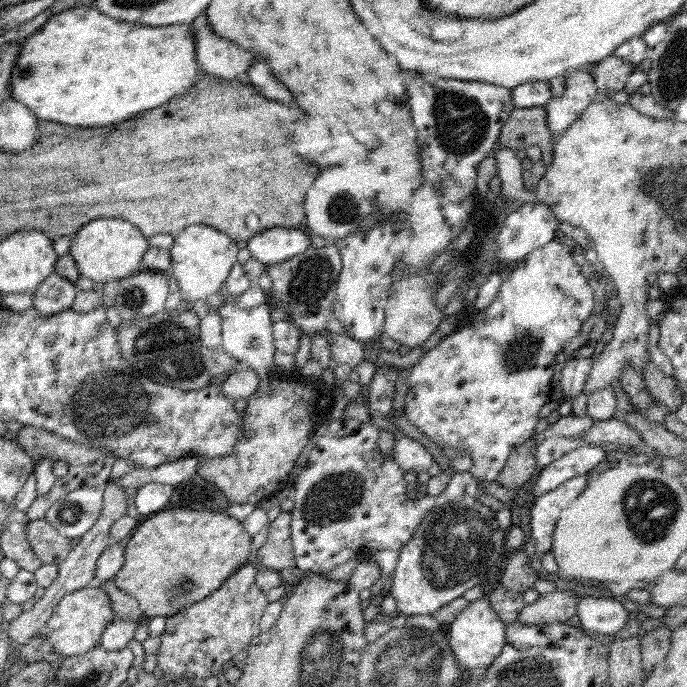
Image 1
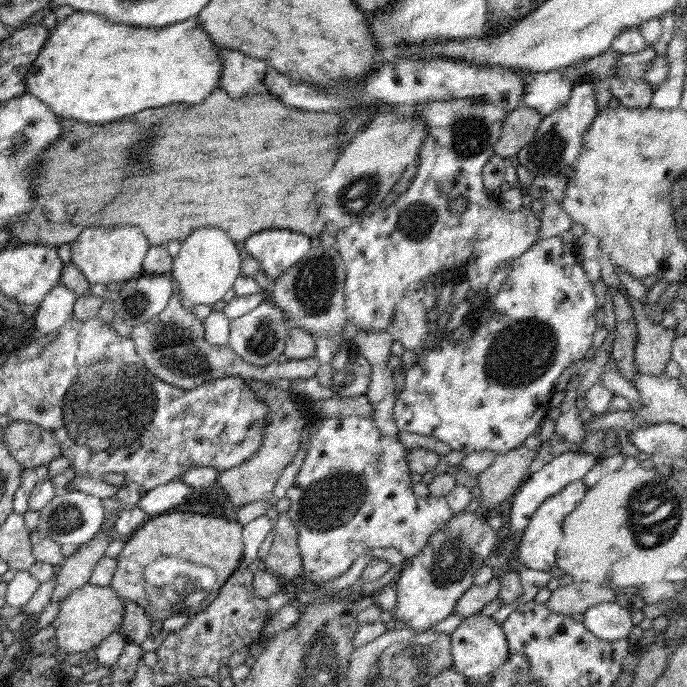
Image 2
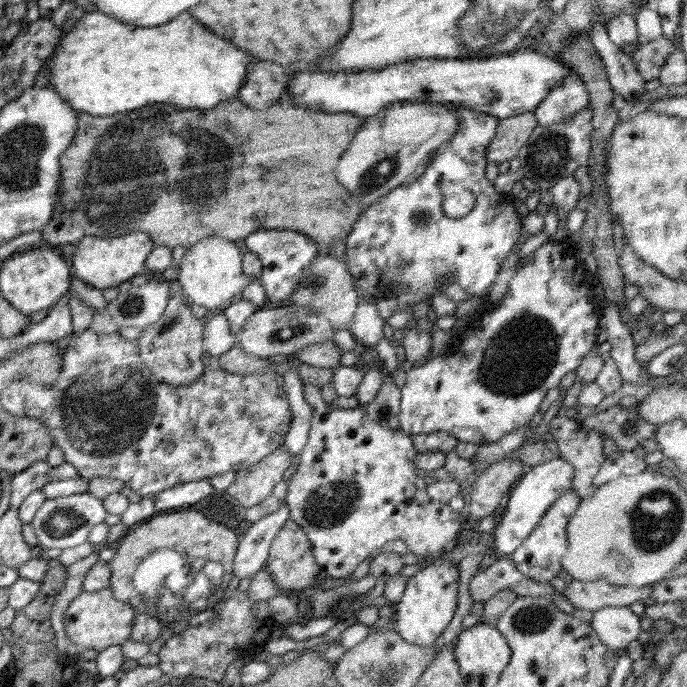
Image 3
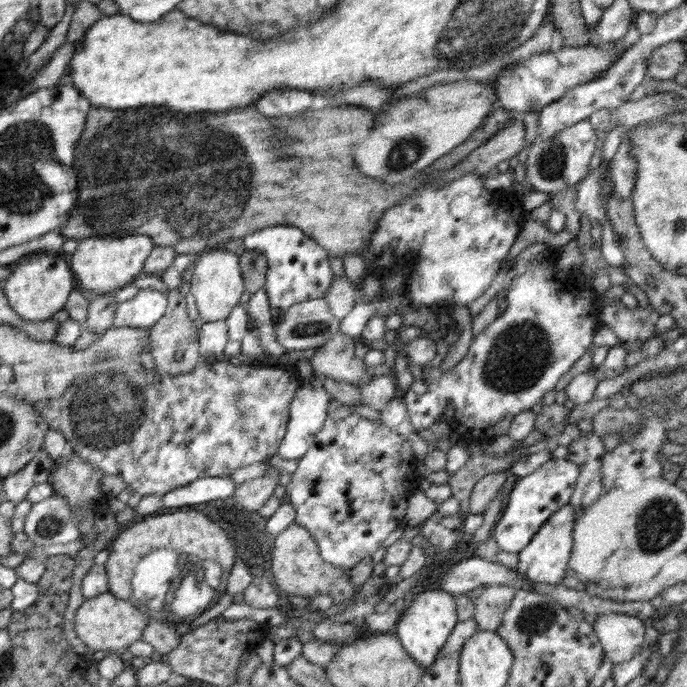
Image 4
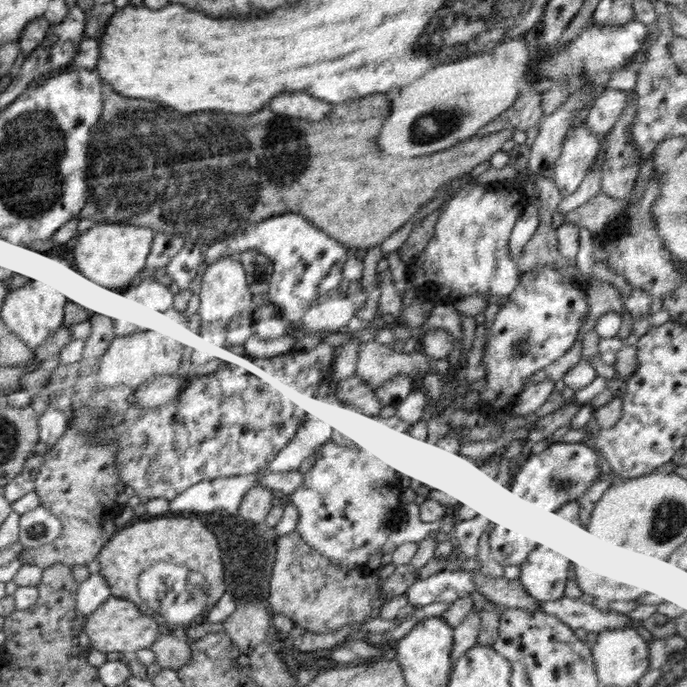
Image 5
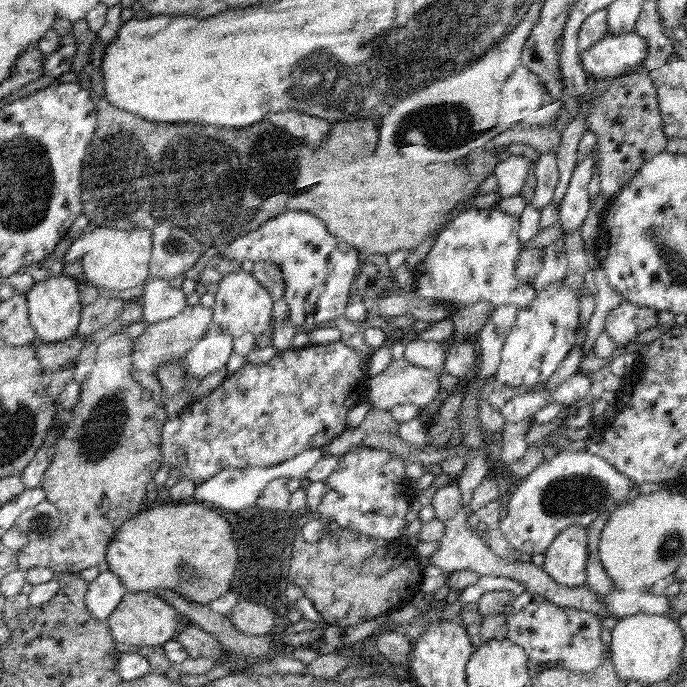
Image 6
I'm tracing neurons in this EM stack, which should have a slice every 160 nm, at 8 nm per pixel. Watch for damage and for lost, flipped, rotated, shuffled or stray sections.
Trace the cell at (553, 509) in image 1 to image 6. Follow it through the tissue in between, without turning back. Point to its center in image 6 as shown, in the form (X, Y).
(565, 561)

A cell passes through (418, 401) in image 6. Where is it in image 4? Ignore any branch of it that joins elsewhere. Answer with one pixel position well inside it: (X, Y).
(337, 359)

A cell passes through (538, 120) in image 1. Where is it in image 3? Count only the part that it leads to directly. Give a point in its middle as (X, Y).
(512, 132)

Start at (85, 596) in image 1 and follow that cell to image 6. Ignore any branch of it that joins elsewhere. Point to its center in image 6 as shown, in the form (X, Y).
(143, 620)

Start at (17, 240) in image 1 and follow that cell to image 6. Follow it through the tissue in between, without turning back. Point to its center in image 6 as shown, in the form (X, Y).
(54, 308)

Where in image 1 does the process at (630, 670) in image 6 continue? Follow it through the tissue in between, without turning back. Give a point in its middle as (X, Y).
(605, 616)

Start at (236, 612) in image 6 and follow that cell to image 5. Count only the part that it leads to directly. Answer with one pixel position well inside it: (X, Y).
(248, 626)

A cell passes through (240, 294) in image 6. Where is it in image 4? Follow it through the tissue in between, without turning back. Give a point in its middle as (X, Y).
(218, 285)

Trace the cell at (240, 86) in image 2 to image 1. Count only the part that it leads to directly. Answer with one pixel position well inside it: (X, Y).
(225, 59)

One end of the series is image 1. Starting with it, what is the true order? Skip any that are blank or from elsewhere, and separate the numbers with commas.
1, 2, 3, 4, 5, 6

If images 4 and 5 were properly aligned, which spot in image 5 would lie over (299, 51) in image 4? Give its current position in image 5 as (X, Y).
(301, 46)

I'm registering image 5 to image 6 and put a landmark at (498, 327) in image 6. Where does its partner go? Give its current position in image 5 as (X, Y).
(494, 315)

